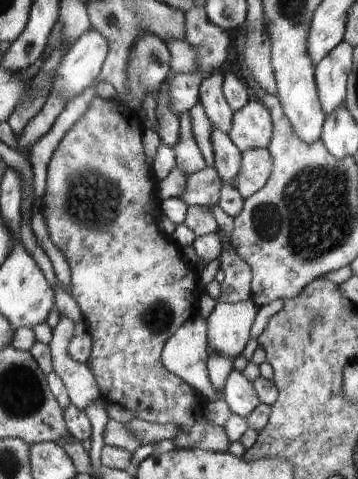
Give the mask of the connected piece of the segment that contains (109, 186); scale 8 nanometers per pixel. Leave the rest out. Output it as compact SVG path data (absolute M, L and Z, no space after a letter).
M95 96L88 108L88 112L72 126L66 135L60 140L58 147L54 150L50 161L47 163L46 176L46 196L42 198L44 202L44 220L46 220L46 230L50 234L50 240L58 246L58 249L64 254L67 264L70 268L72 285L70 292L76 300L82 315L85 319L88 334L91 338L91 354L88 358L87 366L90 368L94 379L96 380L101 398L107 404L121 405L130 410L138 419L147 421L153 424L167 424L168 422L175 423L181 428L181 432L174 440L177 443L177 448L182 449L203 449L214 453L230 452L231 443L224 433L222 427L211 426L203 417L203 406L206 400L200 396L192 386L177 378L164 368L161 362L161 353L170 338L173 329L182 327L189 319L198 314L200 302L200 276L195 267L184 263L182 248L174 242L172 236L163 234L155 224L155 219L152 219L147 208L155 203L158 199L156 184L158 176L149 173L146 168L145 154L143 150L142 136L143 123L139 117L139 113L130 109L124 102L119 99L117 101L102 100Z

